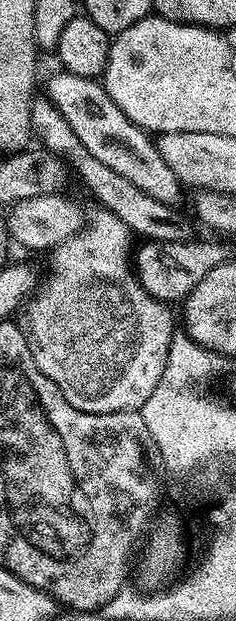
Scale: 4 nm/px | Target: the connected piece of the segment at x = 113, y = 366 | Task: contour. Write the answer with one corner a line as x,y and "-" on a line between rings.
98,209
95,215
91,214
86,226
78,234
73,235
68,241
64,241
60,246
55,247
53,251
49,252
50,271
54,276
51,277
50,284
47,287
45,284
33,296
32,302
24,311
24,316
26,315
26,323
24,322
26,338
30,341
30,348
40,373
44,373
44,377
51,379
62,390
68,405
88,413
96,413
97,415
116,413
117,411
138,411
144,405
144,401
148,401
148,397
152,397
152,389
156,389
156,384
164,373
164,365
168,361
168,349
172,345
173,335
176,332
174,315
170,312
173,310
167,304
160,302
156,297
149,295
142,288
142,283
139,281
132,266
130,235
132,236
130,226
120,216
114,215
113,212

